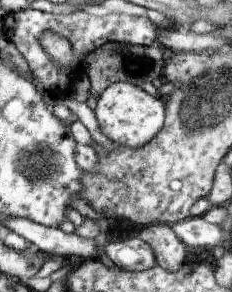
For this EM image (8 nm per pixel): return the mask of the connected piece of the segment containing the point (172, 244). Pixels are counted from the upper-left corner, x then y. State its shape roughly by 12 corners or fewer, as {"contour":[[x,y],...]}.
{"contour":[[150,224],[138,237],[157,265],[178,271],[191,254],[170,224]]}

